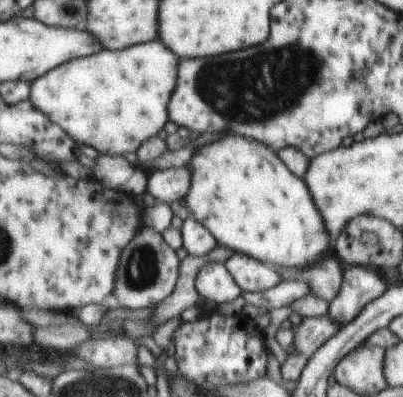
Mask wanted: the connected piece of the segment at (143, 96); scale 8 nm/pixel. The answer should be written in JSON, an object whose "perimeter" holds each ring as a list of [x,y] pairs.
{"perimeter":[[[159,39],[119,51],[101,50],[92,56],[74,59],[36,79],[31,84],[30,100],[78,144],[89,146],[100,154],[137,154],[145,142],[164,130],[170,119],[168,105],[175,95],[176,83],[179,83],[179,63],[179,57]]]}

